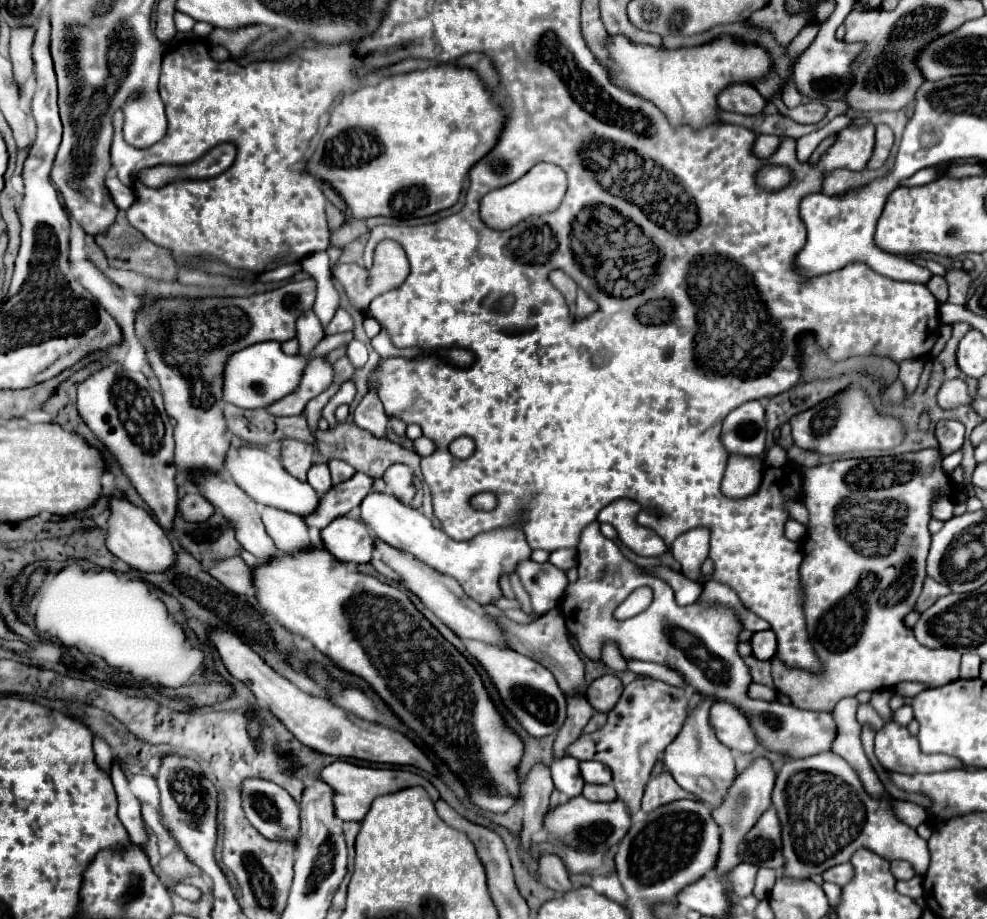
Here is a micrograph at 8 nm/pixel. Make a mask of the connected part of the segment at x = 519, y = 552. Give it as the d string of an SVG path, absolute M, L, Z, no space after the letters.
M371 492L363 500L363 522L367 524L373 536L379 536L387 544L411 552L417 560L431 566L433 570L453 576L461 588L479 604L495 604L495 600L503 598L499 578L503 574L513 574L517 564L531 558L531 548L525 540L523 526L519 522L511 524L511 528L495 528L489 532L481 532L465 542L451 540L443 530L435 528L429 518L425 518L419 510L401 504L395 496L385 492Z

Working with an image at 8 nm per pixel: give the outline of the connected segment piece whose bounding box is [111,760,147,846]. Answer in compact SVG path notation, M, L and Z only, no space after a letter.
M113 760L111 780L113 780L113 788L117 792L117 800L119 800L119 820L123 822L125 830L129 832L129 838L135 840L137 846L143 846L147 840L147 834L145 834L145 826L141 820L141 804L129 790L127 778L121 772L117 760Z

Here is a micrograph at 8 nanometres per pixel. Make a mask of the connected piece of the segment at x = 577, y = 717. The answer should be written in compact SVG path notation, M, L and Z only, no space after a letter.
M583 694L567 696L567 700L569 700L567 702L567 720L553 742L553 758L567 756L567 748L583 734L585 724L591 720L591 716L595 712Z

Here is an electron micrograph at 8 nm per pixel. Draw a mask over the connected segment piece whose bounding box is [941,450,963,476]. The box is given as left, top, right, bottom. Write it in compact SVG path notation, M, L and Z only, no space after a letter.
M957 450L957 452L949 454L949 456L947 456L947 458L941 462L943 472L945 472L947 476L951 476L951 470L955 470L955 468L961 464L961 458L963 458L963 452L961 452L961 450Z

